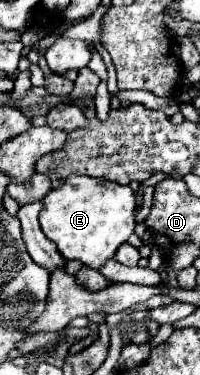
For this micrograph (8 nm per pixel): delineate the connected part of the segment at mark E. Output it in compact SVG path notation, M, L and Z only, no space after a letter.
M69 175L65 185L51 189L45 195L45 209L39 213L39 223L47 239L51 239L65 259L77 259L91 269L99 269L111 259L121 243L135 229L137 197L129 185L109 181L93 181L85 175Z

